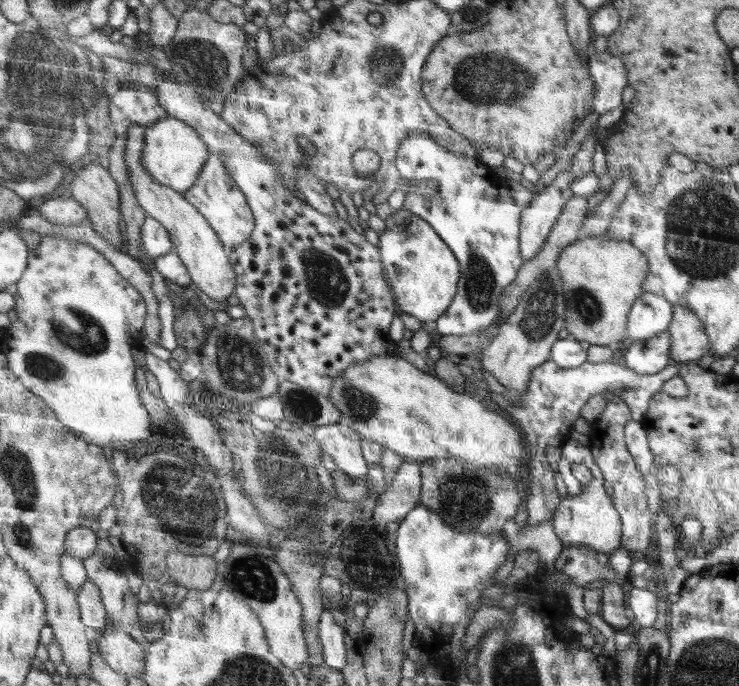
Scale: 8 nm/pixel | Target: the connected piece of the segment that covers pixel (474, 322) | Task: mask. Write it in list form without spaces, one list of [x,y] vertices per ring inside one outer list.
[[[418,133],[408,137],[408,139],[406,139],[406,141],[401,144],[401,147],[398,148],[396,165],[408,186],[411,186],[414,183],[417,183],[420,186],[428,180],[438,181],[439,190],[436,195],[432,195],[430,197],[426,197],[420,193],[420,189],[408,187],[407,195],[405,196],[405,201],[403,203],[403,208],[414,213],[416,216],[420,216],[424,220],[429,221],[429,224],[432,225],[434,232],[437,232],[438,236],[441,236],[441,239],[444,240],[445,243],[452,249],[452,252],[454,253],[454,256],[460,265],[458,294],[456,298],[453,299],[453,302],[450,303],[450,306],[448,310],[445,311],[445,314],[434,322],[434,329],[436,330],[437,336],[479,335],[480,333],[485,333],[485,330],[491,324],[494,324],[497,321],[497,318],[501,315],[500,298],[502,294],[504,294],[505,290],[514,282],[514,279],[517,278],[518,268],[521,268],[522,263],[525,262],[522,260],[521,252],[518,252],[518,224],[521,224],[521,208],[518,208],[518,205],[514,204],[514,200],[512,200],[512,196],[510,196],[510,190],[506,192],[506,190],[502,190],[502,186],[500,186],[500,196],[498,196],[498,174],[496,174],[496,170],[492,170],[490,165],[484,166],[483,162],[478,162],[476,159],[458,156],[456,153],[449,152],[448,149],[444,149],[441,145],[438,145],[436,141],[428,136],[428,134]]]

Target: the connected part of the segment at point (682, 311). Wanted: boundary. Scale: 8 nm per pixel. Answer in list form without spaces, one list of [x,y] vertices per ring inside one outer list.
[[[676,306],[673,320],[667,331],[670,333],[670,358],[680,364],[692,363],[710,354],[711,346],[708,333],[697,313],[689,308]]]

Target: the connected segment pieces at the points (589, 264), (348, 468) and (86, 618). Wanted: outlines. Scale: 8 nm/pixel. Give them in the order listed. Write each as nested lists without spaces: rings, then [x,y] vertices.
[[[606,235],[578,238],[561,252],[555,265],[563,278],[566,328],[570,336],[591,345],[620,347],[626,338],[629,312],[643,294],[642,285],[649,276],[650,264],[645,253],[630,241],[611,239]]]
[[[349,425],[317,426],[312,436],[342,472],[353,477],[366,476],[369,464],[361,451],[362,436]]]
[[[87,580],[77,593],[79,596],[81,622],[98,632],[109,626],[107,612],[103,605],[98,587]]]

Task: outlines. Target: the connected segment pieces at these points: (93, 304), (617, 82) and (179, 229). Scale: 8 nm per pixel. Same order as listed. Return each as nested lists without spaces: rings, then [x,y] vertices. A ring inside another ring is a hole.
[[[43,235],[40,244],[36,248],[31,249],[29,256],[29,267],[26,269],[22,280],[17,283],[17,291],[15,298],[17,301],[17,321],[4,332],[4,340],[2,346],[7,350],[9,356],[9,367],[21,378],[22,382],[41,399],[50,408],[54,408],[54,412],[58,412],[57,419],[66,424],[74,432],[78,432],[84,440],[90,440],[92,444],[98,446],[112,446],[118,450],[130,450],[130,448],[138,448],[138,444],[142,440],[146,440],[150,436],[150,421],[148,418],[148,411],[145,405],[141,403],[140,389],[137,388],[137,382],[134,378],[136,366],[134,365],[134,358],[132,357],[132,348],[143,348],[143,328],[144,316],[146,316],[147,306],[144,306],[138,289],[130,284],[125,277],[121,275],[110,264],[109,260],[98,249],[85,242],[78,242],[77,240],[70,240],[63,236]]]
[[[608,52],[594,53],[590,58],[590,77],[596,85],[594,112],[606,114],[622,105],[622,91],[629,86],[625,62]]]
[[[142,125],[127,128],[126,148],[124,148],[124,161],[138,204],[148,216],[161,221],[168,229],[173,241],[172,251],[177,253],[186,265],[189,275],[192,277],[191,282],[197,292],[210,305],[223,306],[226,304],[226,298],[237,288],[237,277],[232,264],[230,264],[229,256],[224,253],[224,246],[204,215],[198,212],[194,205],[186,201],[184,194],[157,181],[150,176],[145,166],[142,166],[145,129],[146,127]]]

